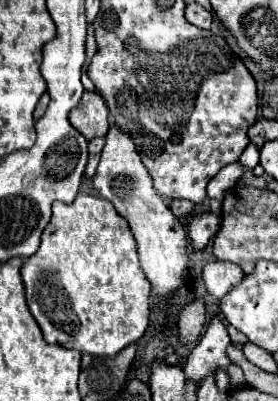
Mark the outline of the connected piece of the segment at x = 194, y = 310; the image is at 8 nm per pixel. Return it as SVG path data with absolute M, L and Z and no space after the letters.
M202 299L190 301L178 317L178 331L180 331L180 341L186 347L194 347L196 339L204 331L206 325L206 305Z

